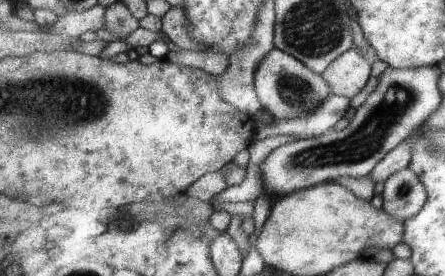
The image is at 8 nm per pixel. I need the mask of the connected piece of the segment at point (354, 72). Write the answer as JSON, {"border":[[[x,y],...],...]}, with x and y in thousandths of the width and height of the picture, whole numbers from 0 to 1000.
{"border":[[[796,170],[789,185],[775,192],[775,199],[766,199],[766,207],[730,257],[728,272],[730,286],[739,293],[739,308],[748,315],[748,341],[791,355],[807,344],[807,337],[825,315],[825,301],[834,293],[834,279],[838,279],[838,217]]]}

